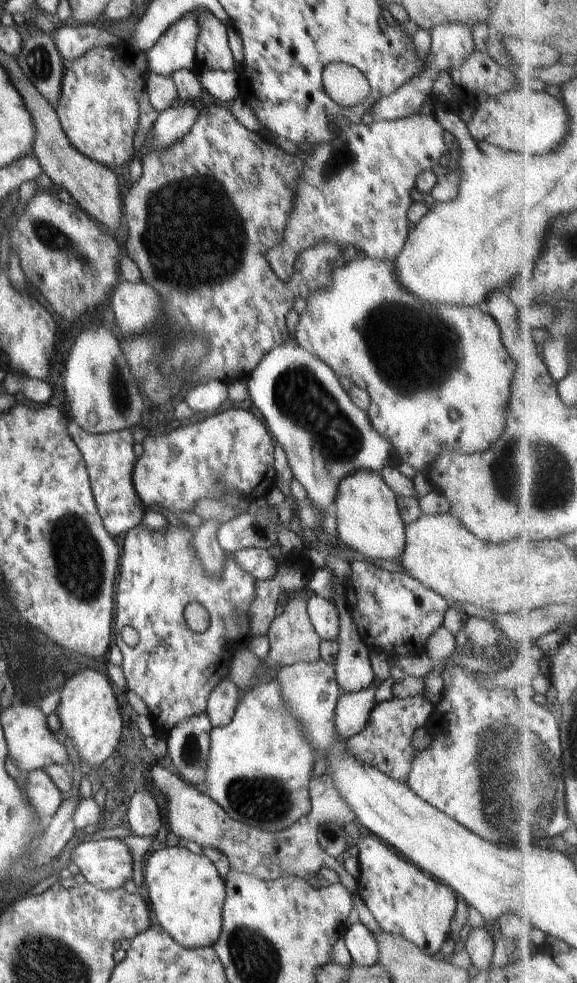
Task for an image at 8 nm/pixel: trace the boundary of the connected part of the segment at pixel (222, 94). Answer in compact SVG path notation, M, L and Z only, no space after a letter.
M214 71L206 74L196 73L202 88L214 95L218 95L222 102L232 102L241 95L241 82L238 71Z

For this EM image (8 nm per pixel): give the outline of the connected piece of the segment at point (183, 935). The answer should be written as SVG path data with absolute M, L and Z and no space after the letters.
M170 848L154 852L143 867L144 885L148 889L149 910L154 916L155 923L182 948L213 947L222 931L222 910L225 900L225 882L218 876L218 870L206 856L196 855L185 848Z

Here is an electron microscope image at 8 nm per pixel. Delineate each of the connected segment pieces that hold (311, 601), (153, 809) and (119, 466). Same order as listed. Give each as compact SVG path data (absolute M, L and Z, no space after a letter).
M311 596L307 600L307 614L321 641L338 639L338 610L330 600Z
M148 785L138 788L128 804L128 822L135 836L156 836L162 824L160 809Z
M74 421L68 422L68 434L82 454L91 483L94 501L104 528L114 539L137 528L145 508L132 486L132 468L136 462L135 441L128 429L106 434L90 434Z

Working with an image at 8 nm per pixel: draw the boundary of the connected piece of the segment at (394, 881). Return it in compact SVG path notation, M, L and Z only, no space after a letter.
M376 836L360 838L352 853L358 858L360 865L360 876L353 884L353 889L360 895L380 928L388 934L410 940L426 956L440 952L442 944L449 938L452 918L456 914L456 892L418 866L410 864Z

